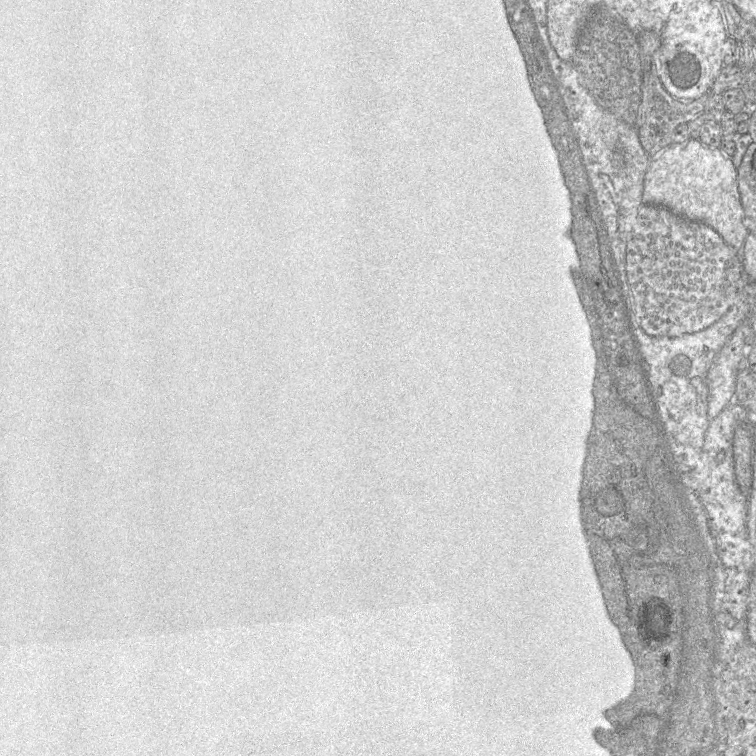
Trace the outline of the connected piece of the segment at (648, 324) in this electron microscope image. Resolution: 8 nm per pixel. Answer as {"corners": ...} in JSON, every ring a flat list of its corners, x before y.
{"corners":[[641,206,627,244,627,269,620,270,620,279,629,314,630,300,634,300,637,319,648,335,677,337,707,328,735,302,741,276,740,252,730,247,713,228,688,221,666,207]]}

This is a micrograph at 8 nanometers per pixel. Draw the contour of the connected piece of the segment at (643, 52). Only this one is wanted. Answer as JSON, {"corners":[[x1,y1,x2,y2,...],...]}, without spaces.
{"corners":[[645,30,636,34,642,66,641,103,635,128,640,143,648,156,659,155,673,143,673,134,678,125,688,123,703,113,711,94,703,94,693,101,675,99,664,88,656,70,657,51,661,45,659,33]]}

